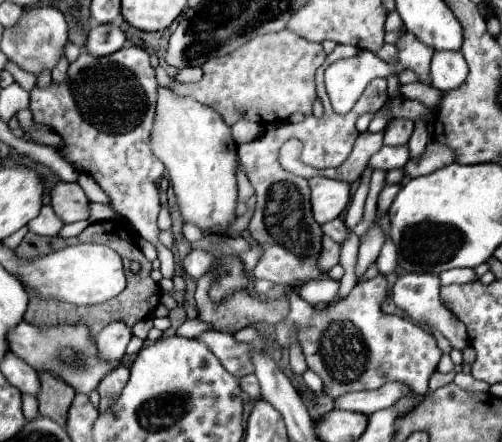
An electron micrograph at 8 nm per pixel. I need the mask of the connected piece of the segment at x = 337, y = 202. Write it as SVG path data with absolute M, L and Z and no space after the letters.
M313 176L309 180L311 206L317 224L335 220L349 204L349 184L339 180L329 180L323 176Z

